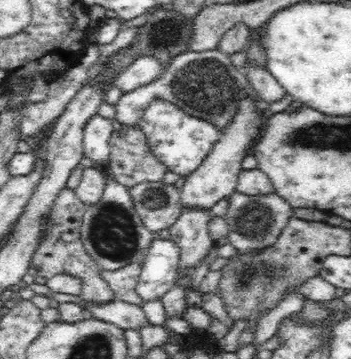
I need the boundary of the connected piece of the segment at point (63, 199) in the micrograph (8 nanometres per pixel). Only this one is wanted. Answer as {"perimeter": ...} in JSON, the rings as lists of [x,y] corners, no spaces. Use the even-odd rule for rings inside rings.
{"perimeter":[[[67,188],[62,190],[51,208],[55,226],[50,229],[49,235],[44,237],[37,246],[31,258],[27,273],[34,276],[36,284],[46,285],[49,280],[60,273],[68,273],[82,280],[82,294],[80,295],[86,303],[98,306],[98,304],[117,301],[115,292],[101,278],[100,266],[87,253],[82,244],[79,229],[82,226],[82,218],[85,216],[87,206],[80,202],[74,190]]]}

